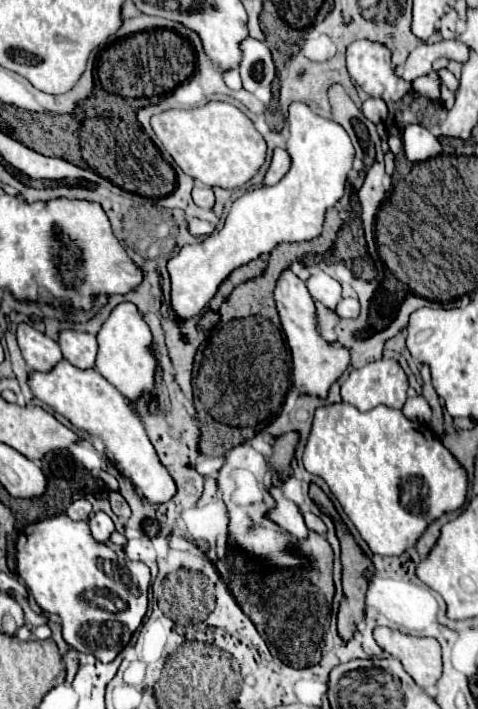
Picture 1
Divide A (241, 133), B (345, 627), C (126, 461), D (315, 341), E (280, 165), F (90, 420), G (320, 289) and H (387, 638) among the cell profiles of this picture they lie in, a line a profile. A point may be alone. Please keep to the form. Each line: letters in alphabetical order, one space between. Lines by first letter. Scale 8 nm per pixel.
A
B
C F
D
E
G
H

